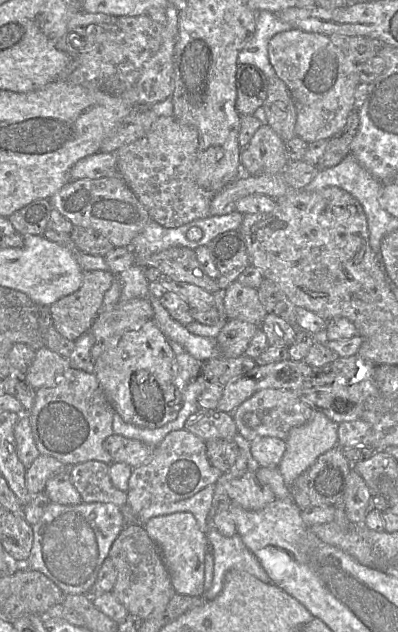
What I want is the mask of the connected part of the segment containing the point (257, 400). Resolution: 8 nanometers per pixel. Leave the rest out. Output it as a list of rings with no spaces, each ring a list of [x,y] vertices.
[[[272,388],[257,391],[232,412],[238,435],[248,442],[260,437],[285,440],[292,428],[304,425],[313,415],[314,410],[300,400],[297,392]]]

